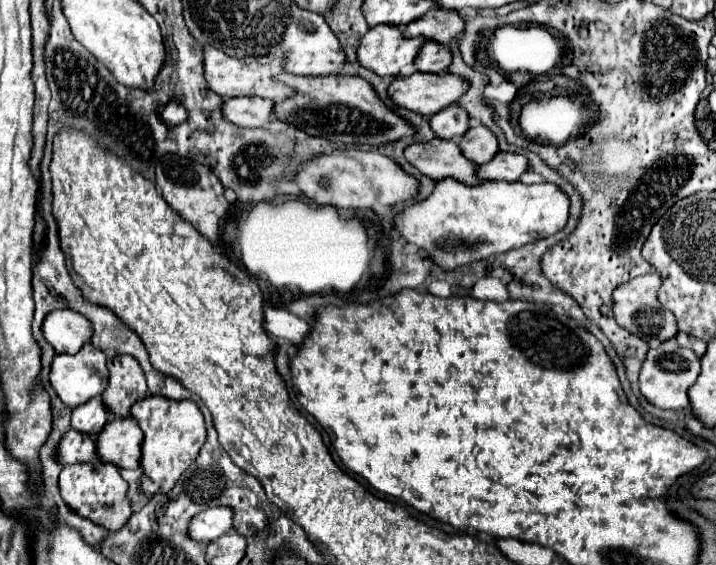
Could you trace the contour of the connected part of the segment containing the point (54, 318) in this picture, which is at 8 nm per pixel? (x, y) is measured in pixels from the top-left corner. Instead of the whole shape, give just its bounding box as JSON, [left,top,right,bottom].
[42,310,92,354]

